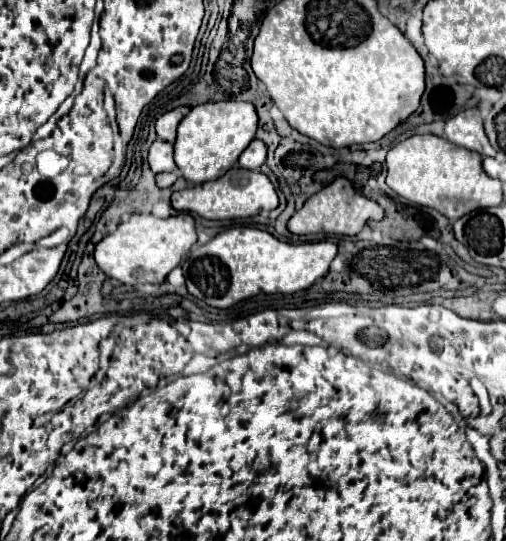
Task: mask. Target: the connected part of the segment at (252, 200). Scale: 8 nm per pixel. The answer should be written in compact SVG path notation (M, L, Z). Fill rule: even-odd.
M231 168L225 176L221 176L217 180L173 192L173 196L171 196L173 208L179 212L199 214L201 218L207 218L207 220L233 220L233 218L251 218L251 216L259 214L263 210L263 206L267 206L267 210L273 210L279 206L277 192L275 192L271 180L263 172Z

